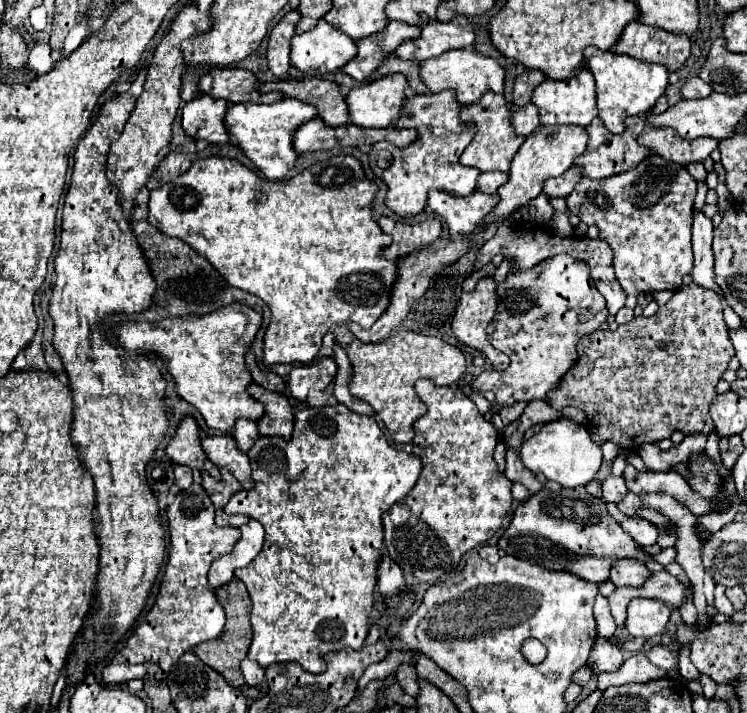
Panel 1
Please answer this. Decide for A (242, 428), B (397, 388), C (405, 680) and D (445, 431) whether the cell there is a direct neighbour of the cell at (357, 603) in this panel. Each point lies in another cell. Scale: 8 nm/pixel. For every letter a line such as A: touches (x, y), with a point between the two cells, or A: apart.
A: touches (253, 444)
B: touches (385, 431)
C: apart
D: touches (400, 499)

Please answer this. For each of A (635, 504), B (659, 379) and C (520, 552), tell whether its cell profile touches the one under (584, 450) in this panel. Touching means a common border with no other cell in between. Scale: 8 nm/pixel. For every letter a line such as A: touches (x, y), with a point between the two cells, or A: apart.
A: apart
B: touches (590, 435)
C: touches (574, 487)

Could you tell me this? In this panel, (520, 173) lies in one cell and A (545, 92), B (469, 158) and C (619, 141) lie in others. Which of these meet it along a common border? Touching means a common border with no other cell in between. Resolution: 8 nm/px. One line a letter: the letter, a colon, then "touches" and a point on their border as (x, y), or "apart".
A: touches (562, 125)
B: touches (515, 155)
C: touches (585, 146)

